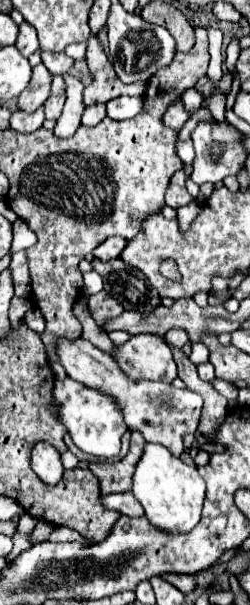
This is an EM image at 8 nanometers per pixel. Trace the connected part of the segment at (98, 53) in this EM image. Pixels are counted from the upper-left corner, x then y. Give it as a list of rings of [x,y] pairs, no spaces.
[[[90,36],[86,50],[86,60],[90,66],[90,72],[94,74],[94,80],[83,91],[83,104],[85,107],[108,102],[116,96],[130,94],[130,96],[142,96],[146,92],[144,82],[124,84],[116,78],[112,66],[108,64],[108,58],[98,42],[96,36]]]

